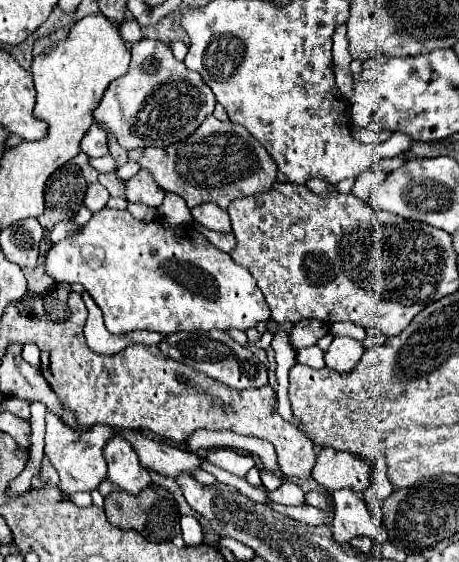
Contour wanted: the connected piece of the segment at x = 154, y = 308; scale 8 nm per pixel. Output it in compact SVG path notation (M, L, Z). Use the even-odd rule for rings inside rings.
M103 208L101 212L95 212L87 224L79 226L75 234L69 234L67 240L51 246L45 258L45 268L55 282L83 284L83 288L101 308L105 326L113 334L125 334L131 330L153 330L161 334L181 330L227 332L231 328L245 332L271 316L271 310L249 270L237 264L229 254L217 250L205 236L195 232L195 228L187 228L185 232L183 226L171 228L163 220L141 222L127 210Z

